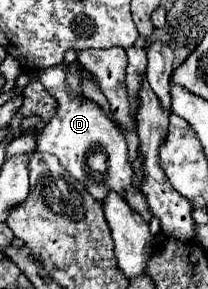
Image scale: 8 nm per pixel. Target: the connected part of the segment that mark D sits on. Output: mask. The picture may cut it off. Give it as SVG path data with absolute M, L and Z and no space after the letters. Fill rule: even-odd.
M56 65L50 67L42 73L40 81L44 83L44 87L56 97L58 101L58 111L52 117L52 121L42 129L42 133L38 135L38 151L46 151L46 153L54 153L60 161L60 165L80 183L84 183L86 187L96 187L94 191L90 191L90 195L104 203L104 199L108 197L110 191L116 191L120 197L126 197L126 187L132 185L132 163L128 161L128 149L126 149L126 141L122 137L122 133L114 127L114 123L104 115L104 111L90 99L80 101L78 97L74 97L68 89L66 89L66 65ZM92 149L98 149L106 155L106 175L104 175L104 183L102 185L94 185L94 179L86 177L86 157Z

